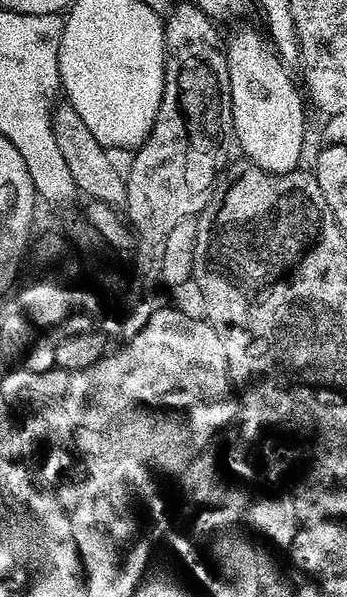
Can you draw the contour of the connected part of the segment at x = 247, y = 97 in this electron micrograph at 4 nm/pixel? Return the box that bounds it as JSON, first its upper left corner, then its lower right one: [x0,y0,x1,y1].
[224,28,306,172]

